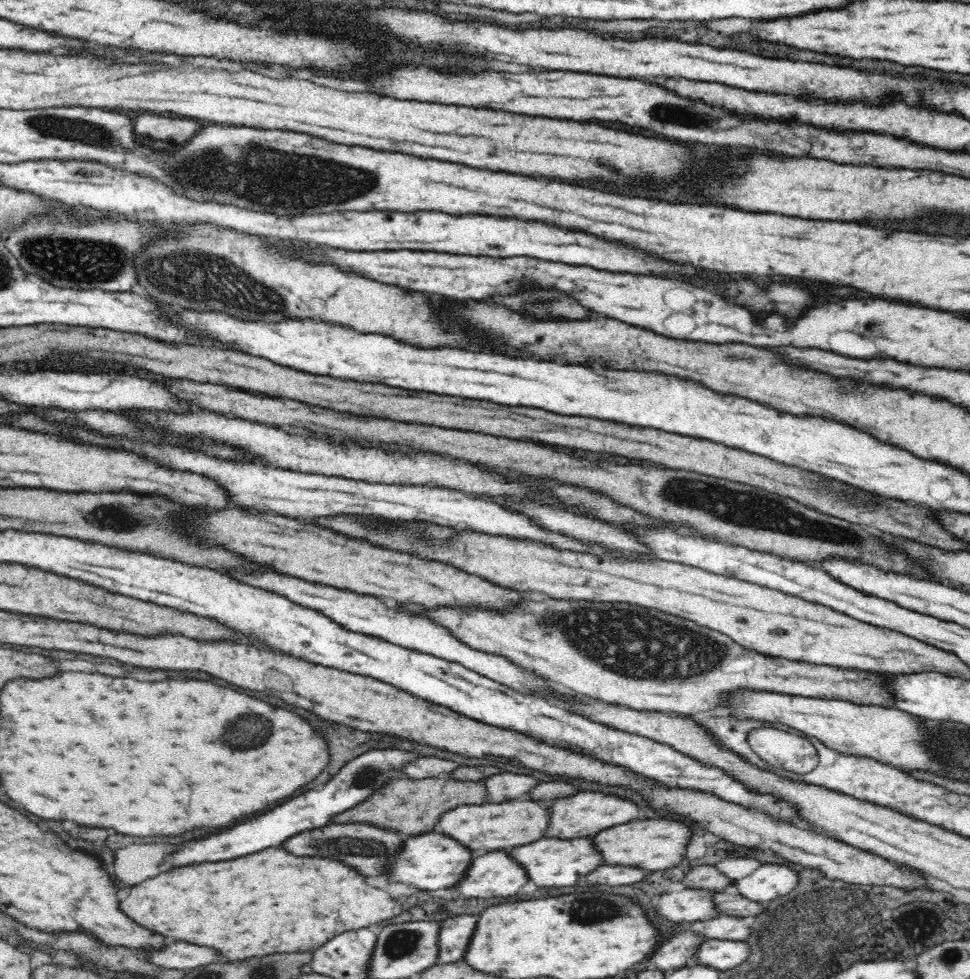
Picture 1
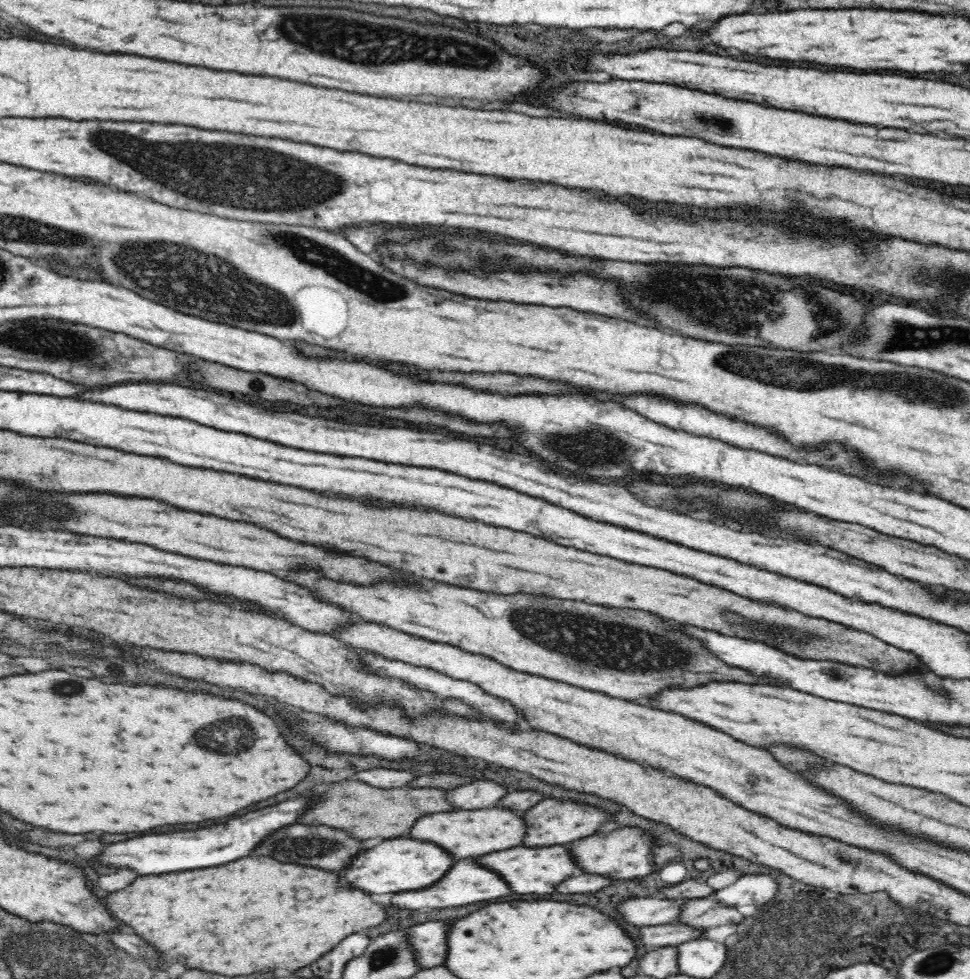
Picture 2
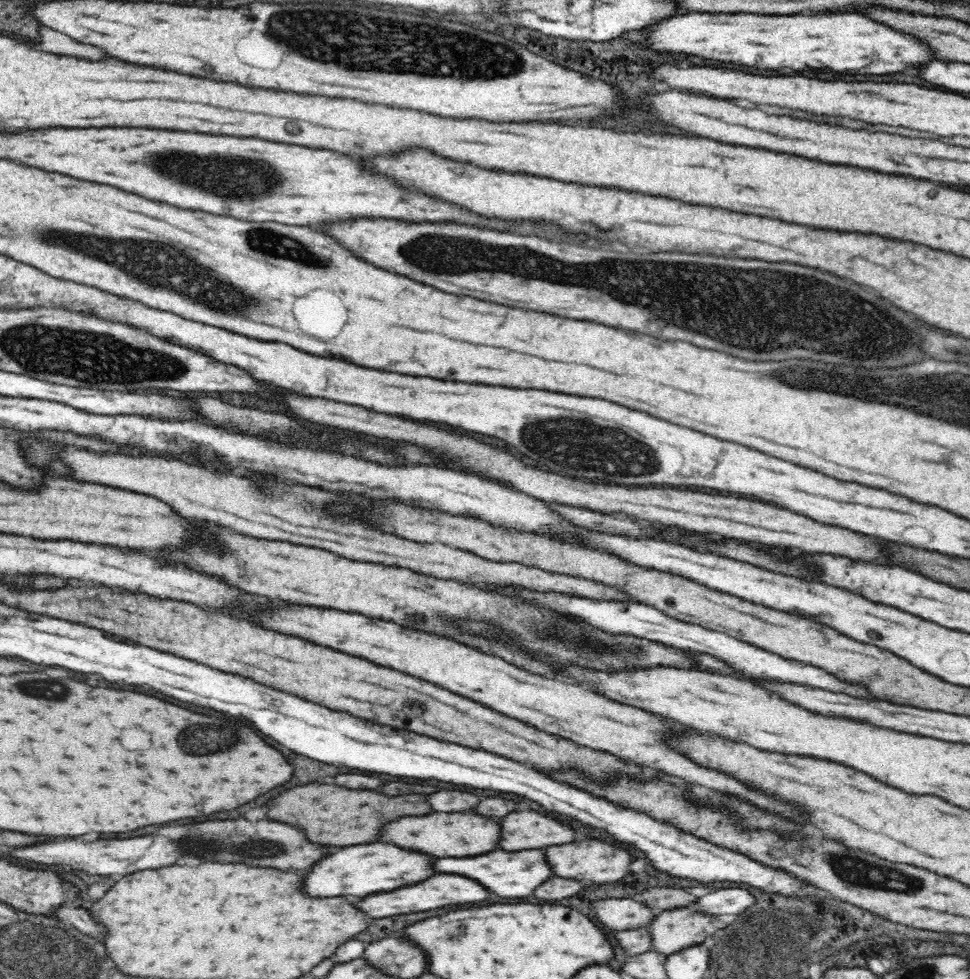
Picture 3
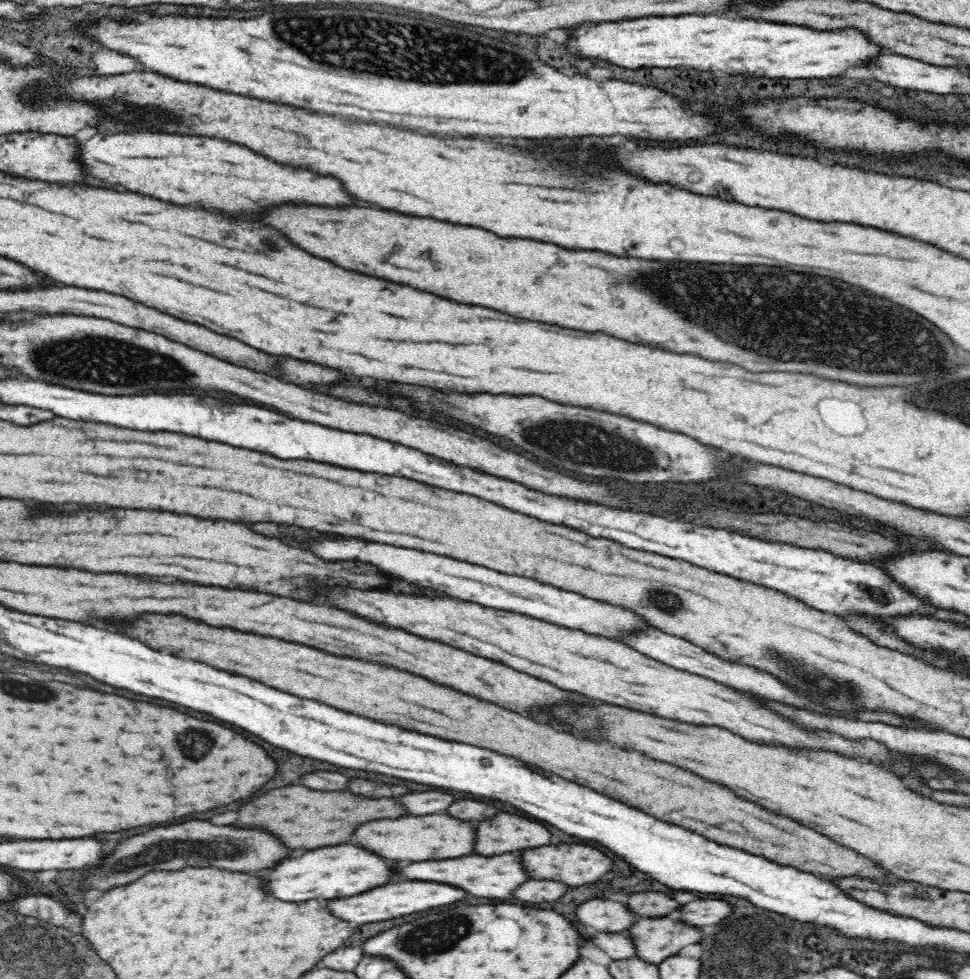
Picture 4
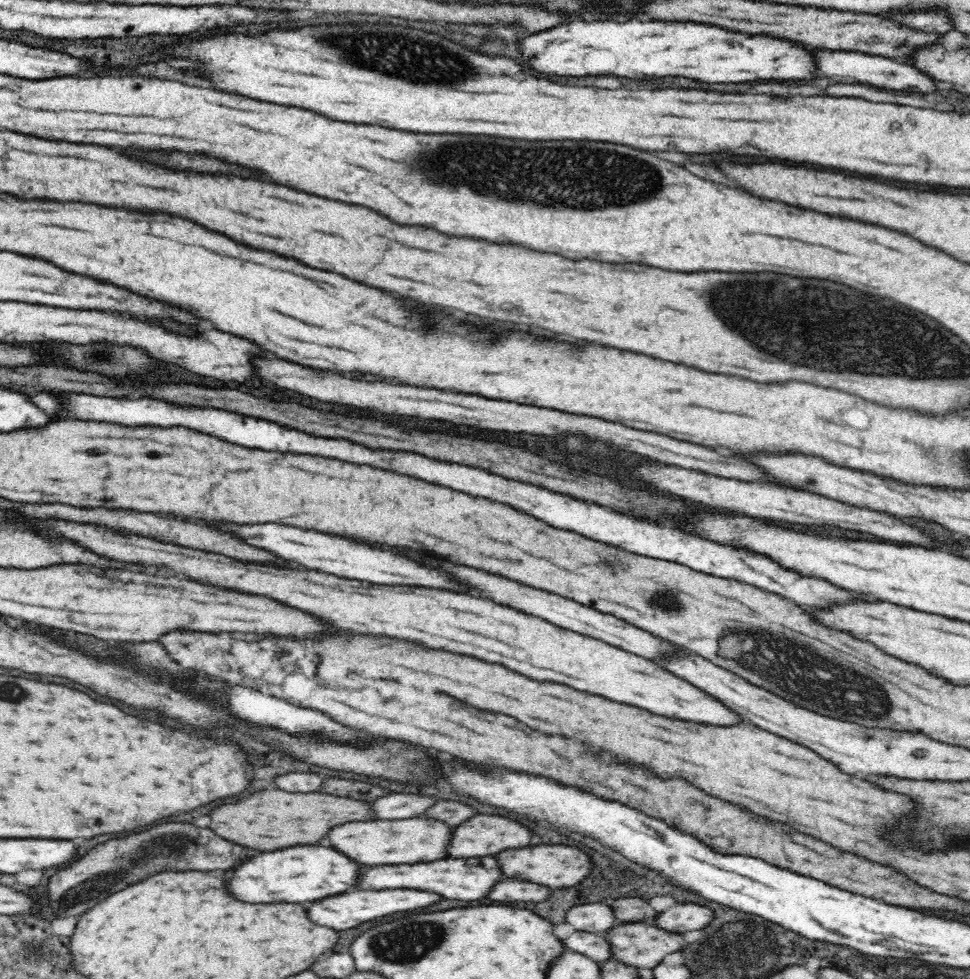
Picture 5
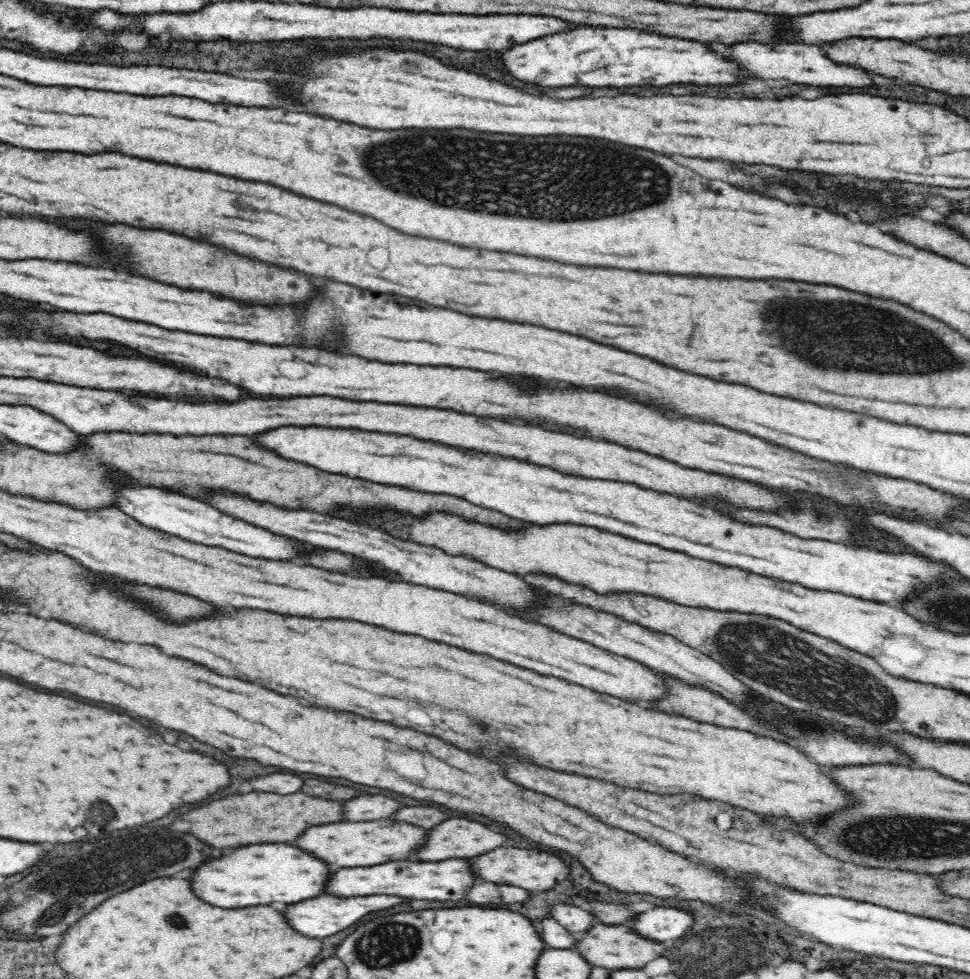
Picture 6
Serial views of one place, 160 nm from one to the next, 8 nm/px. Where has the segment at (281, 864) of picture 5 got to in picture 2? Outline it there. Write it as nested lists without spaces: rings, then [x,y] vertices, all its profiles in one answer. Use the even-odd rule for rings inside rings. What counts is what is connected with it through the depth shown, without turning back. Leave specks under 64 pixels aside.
[[[394,838],[358,854],[346,866],[346,870],[340,872],[340,886],[360,888],[368,894],[422,890],[426,886],[436,884],[450,870],[450,866],[452,866],[450,856],[436,844],[420,842],[412,838]]]

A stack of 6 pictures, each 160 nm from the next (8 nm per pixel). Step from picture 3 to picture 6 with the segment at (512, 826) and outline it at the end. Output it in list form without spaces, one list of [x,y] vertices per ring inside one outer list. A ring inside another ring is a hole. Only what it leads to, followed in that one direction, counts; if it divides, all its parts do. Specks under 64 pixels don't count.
[[[462,818],[446,820],[428,832],[426,844],[414,854],[414,860],[440,862],[448,858],[472,858],[504,846],[508,838],[480,822]]]

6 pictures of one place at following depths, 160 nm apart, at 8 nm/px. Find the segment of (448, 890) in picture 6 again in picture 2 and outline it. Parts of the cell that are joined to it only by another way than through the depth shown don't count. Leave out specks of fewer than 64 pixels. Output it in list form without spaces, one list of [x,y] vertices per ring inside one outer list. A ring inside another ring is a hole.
[[[516,846],[482,856],[476,860],[476,864],[482,864],[484,868],[500,874],[500,878],[510,886],[510,890],[518,894],[550,894],[560,882],[564,882],[564,878],[570,878],[578,872],[578,866],[572,862],[564,846],[546,846],[546,848]]]

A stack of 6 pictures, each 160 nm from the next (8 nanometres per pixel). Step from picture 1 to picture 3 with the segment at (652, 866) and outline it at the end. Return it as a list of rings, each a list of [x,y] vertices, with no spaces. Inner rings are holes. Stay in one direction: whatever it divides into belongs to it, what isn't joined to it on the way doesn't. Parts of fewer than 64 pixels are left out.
[[[582,840],[582,842],[574,842],[566,846],[548,846],[544,854],[556,876],[574,878],[574,880],[590,880],[596,884],[610,884],[610,882],[622,880],[628,874],[628,866],[632,862],[632,856],[628,850],[616,848],[600,840]]]

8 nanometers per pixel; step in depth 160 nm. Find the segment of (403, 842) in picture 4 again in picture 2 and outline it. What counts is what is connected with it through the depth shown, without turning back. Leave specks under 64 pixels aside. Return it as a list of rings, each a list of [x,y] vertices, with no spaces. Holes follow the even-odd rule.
[[[502,808],[428,814],[416,820],[414,828],[410,830],[410,838],[422,842],[434,842],[458,858],[472,858],[472,856],[484,856],[490,852],[520,846],[524,840],[524,820],[514,812]]]

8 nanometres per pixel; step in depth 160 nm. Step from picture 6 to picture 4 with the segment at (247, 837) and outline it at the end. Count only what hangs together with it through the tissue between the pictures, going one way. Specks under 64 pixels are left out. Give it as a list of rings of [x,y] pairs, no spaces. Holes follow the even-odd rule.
[[[286,786],[266,792],[250,804],[238,810],[234,826],[238,828],[264,828],[282,840],[288,848],[316,848],[316,846],[336,846],[348,842],[358,824],[380,820],[380,818],[400,818],[404,814],[402,806],[392,798],[360,798],[350,792],[318,792],[304,786]]]

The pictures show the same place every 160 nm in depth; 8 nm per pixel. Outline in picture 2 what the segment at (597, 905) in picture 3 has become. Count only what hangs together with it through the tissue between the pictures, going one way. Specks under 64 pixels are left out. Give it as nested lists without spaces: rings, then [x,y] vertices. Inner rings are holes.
[[[630,898],[618,904],[620,920],[634,926],[658,926],[678,920],[680,900],[658,900],[658,898]]]

